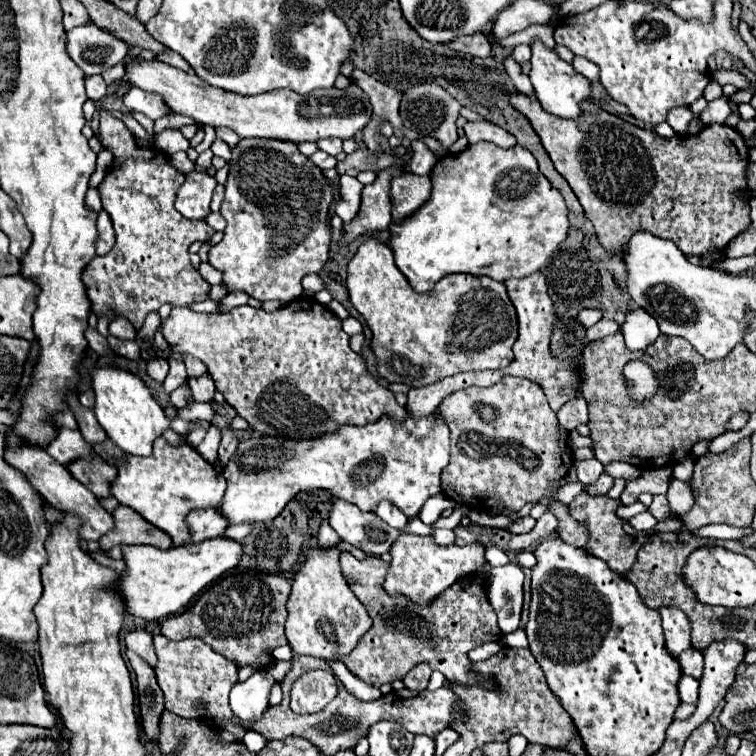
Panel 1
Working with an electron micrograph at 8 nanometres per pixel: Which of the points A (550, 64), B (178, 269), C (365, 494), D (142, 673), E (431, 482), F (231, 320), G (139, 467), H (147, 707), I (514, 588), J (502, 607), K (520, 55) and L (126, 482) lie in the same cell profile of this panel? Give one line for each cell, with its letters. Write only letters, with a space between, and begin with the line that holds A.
A
B
C E
D H
F
G L
I J
K

